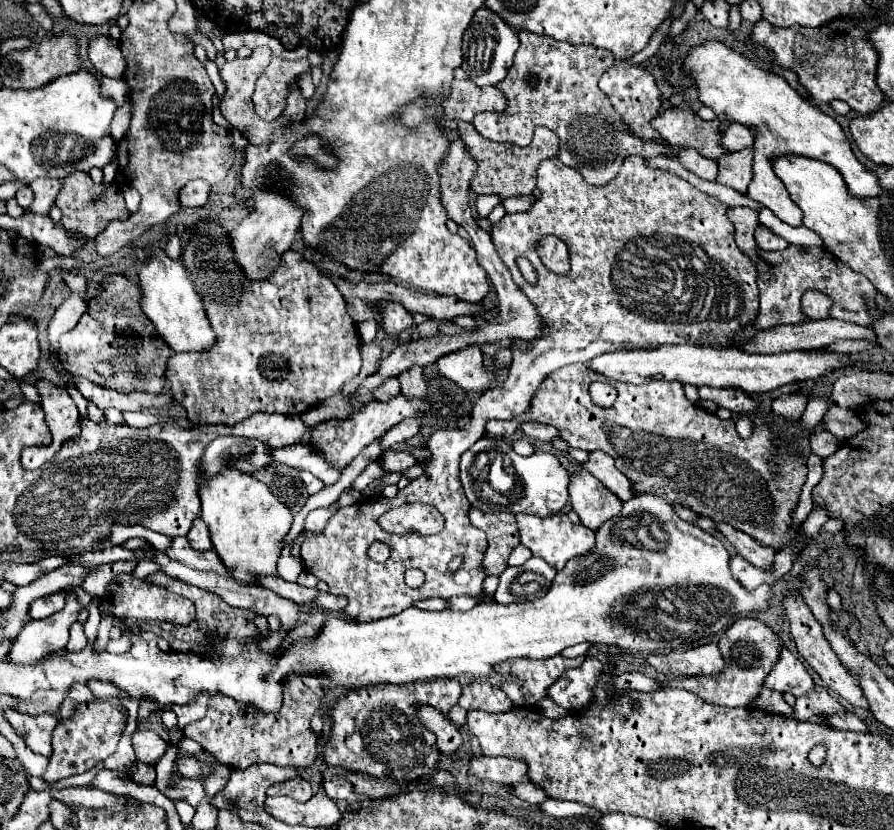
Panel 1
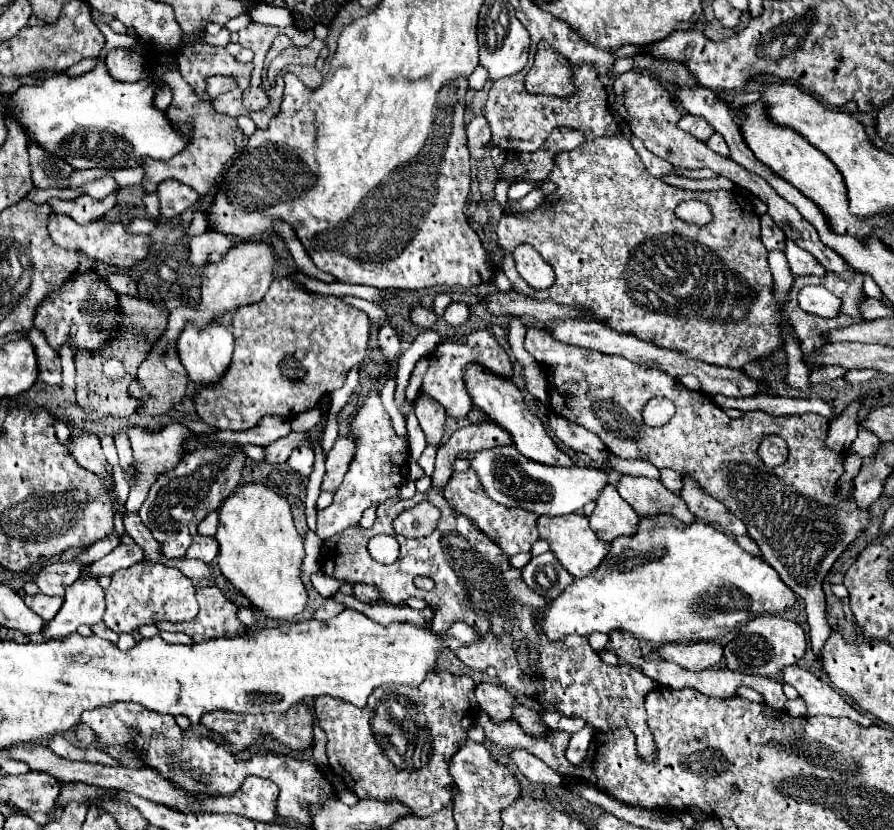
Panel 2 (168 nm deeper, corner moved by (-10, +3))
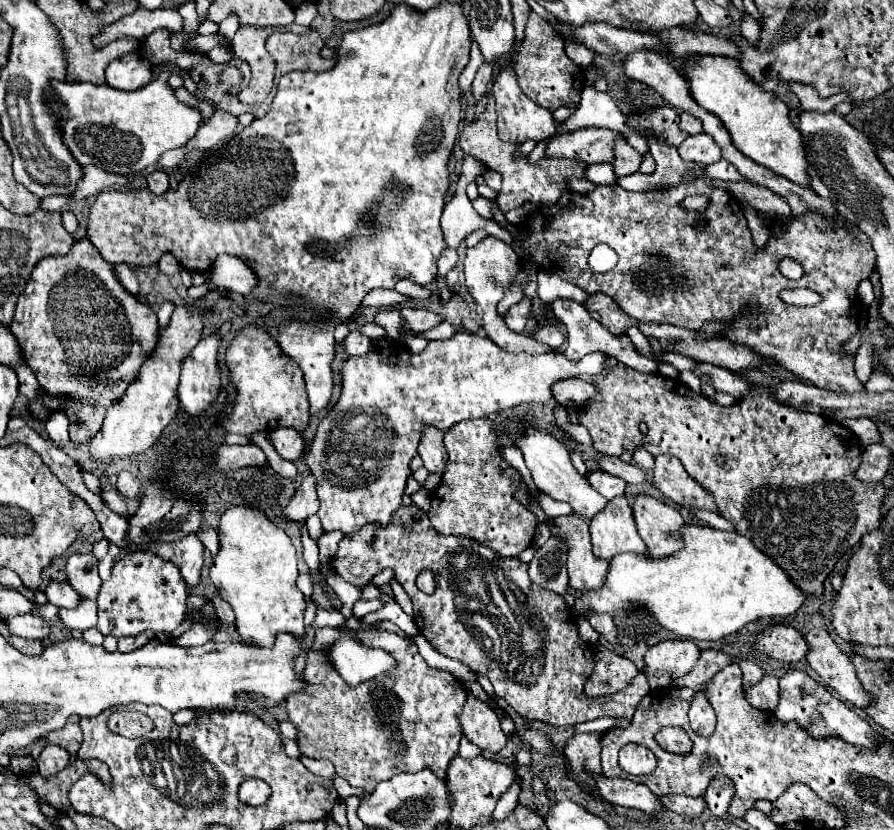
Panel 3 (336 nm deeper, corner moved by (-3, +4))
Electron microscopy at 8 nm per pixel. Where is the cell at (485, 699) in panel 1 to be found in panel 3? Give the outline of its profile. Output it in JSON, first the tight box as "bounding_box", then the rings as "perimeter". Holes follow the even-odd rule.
{"bounding_box":[459,695,507,753],"perimeter":[[[469,695],[459,717],[459,725],[463,729],[463,735],[489,753],[499,753],[505,743],[507,735],[499,727],[499,717],[495,711],[491,711],[481,699]]]}

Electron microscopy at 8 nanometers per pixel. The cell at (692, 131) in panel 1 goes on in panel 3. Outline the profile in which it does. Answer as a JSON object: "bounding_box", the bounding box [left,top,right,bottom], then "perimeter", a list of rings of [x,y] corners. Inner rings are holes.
{"bounding_box":[679,113,703,135],"perimeter":[[[681,113],[681,123],[679,127],[683,131],[687,131],[689,135],[697,135],[697,133],[703,133],[703,127],[701,127],[701,121],[689,113]]]}

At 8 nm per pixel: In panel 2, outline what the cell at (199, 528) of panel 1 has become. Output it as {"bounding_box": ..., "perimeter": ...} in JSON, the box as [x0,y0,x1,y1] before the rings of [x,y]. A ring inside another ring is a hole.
{"bounding_box":[186,536,218,562],"perimeter":[[[196,536],[192,546],[186,552],[186,558],[198,558],[204,562],[212,562],[218,556],[218,542],[216,538],[204,538],[204,536]]]}

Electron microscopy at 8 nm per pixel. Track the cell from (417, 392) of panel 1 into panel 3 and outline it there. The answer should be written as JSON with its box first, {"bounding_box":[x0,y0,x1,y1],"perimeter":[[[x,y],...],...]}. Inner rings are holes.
{"bounding_box":[419,425,447,475],"perimeter":[[[427,425],[423,431],[423,439],[419,445],[419,457],[423,459],[423,465],[429,473],[443,475],[445,461],[447,461],[447,453],[445,453],[445,445],[443,445],[443,433],[431,425]]]}

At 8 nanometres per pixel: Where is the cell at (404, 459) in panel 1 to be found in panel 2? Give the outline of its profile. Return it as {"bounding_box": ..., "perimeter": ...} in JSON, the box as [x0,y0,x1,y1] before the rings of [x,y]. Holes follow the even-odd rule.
{"bounding_box":[418,446,436,476],"perimeter":[[[426,446],[422,456],[418,458],[418,466],[424,470],[425,474],[432,476],[436,460],[436,446]]]}

